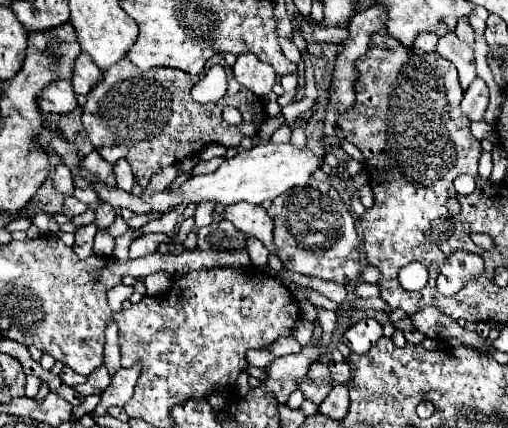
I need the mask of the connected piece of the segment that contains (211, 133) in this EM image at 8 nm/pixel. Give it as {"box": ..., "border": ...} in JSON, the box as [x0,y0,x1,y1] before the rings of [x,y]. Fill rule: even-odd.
{"box":[82,55,266,179],"border":[[[222,55],[212,57],[210,63],[216,59],[226,69],[228,91],[224,99],[206,105],[196,103],[190,97],[190,89],[204,77],[204,73],[194,77],[168,67],[140,71],[128,59],[120,59],[120,63],[108,67],[108,71],[104,71],[104,79],[86,95],[86,103],[82,107],[82,123],[92,145],[96,149],[104,145],[126,145],[130,149],[126,161],[140,179],[158,173],[166,165],[182,161],[208,143],[218,141],[226,147],[238,147],[244,137],[254,137],[266,121],[264,103],[234,79],[232,69],[224,63]],[[226,105],[232,105],[242,113],[242,127],[228,125],[222,119],[222,107]]]}

